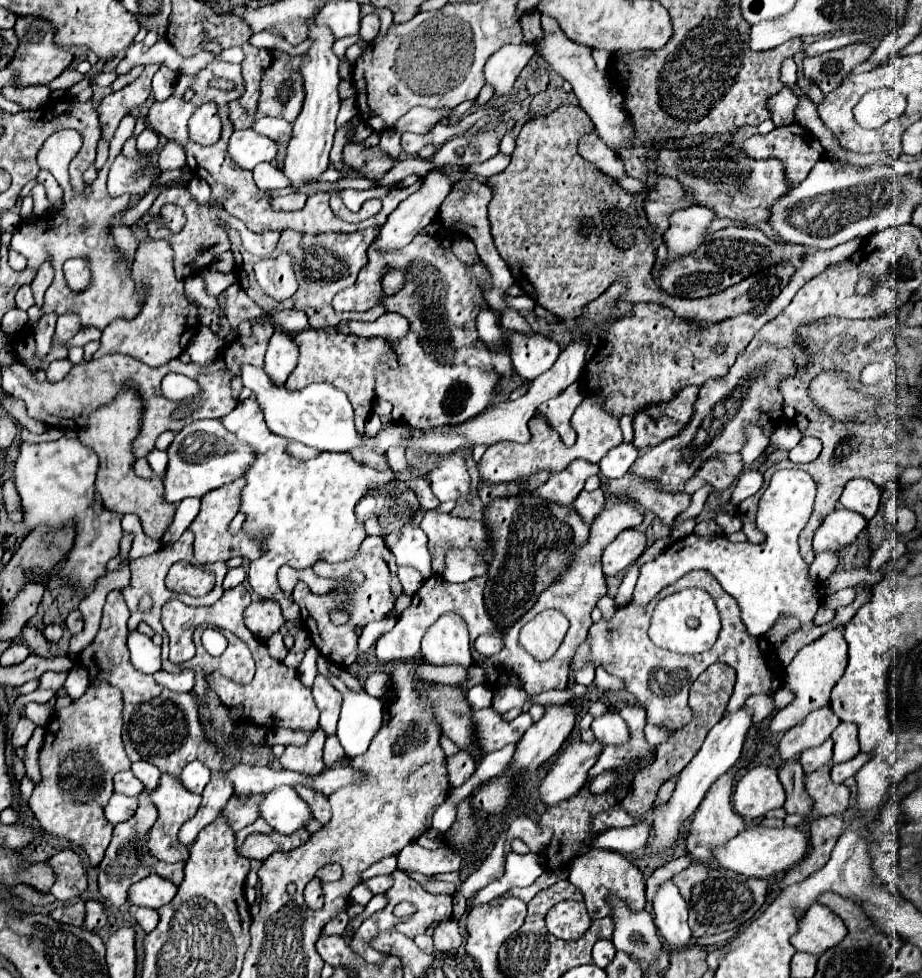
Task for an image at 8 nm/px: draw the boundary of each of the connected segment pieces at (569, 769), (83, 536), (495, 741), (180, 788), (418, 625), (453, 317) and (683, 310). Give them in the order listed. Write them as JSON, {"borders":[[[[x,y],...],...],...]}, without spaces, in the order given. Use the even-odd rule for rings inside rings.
{"borders":[[[[572,740],[560,752],[556,762],[552,764],[550,772],[542,780],[540,796],[544,804],[558,804],[568,800],[570,796],[578,794],[578,790],[588,780],[588,770],[596,764],[598,756],[602,754],[602,742],[582,742]]],[[[76,430],[64,432],[58,442],[44,442],[38,446],[22,442],[16,462],[14,482],[24,508],[22,524],[26,524],[30,530],[34,530],[38,524],[50,524],[56,528],[62,528],[64,524],[76,524],[74,546],[62,570],[62,582],[70,584],[76,596],[86,596],[94,590],[96,580],[106,574],[106,562],[118,556],[118,542],[122,538],[122,516],[96,504],[96,470],[98,456],[78,440]]],[[[492,706],[474,710],[474,724],[478,732],[478,744],[480,750],[494,752],[504,748],[506,744],[518,744],[524,732],[532,726],[532,718],[528,712],[524,716],[518,716],[512,722],[506,722],[502,714],[498,714]]],[[[162,774],[160,786],[150,794],[150,798],[154,800],[154,804],[156,804],[158,812],[160,812],[156,824],[154,824],[152,832],[150,832],[150,840],[148,840],[148,848],[150,848],[152,856],[156,860],[162,860],[162,862],[186,862],[190,858],[190,846],[178,842],[178,830],[198,810],[200,796],[188,792],[184,788],[184,784],[180,782],[180,778],[170,776],[170,774]]],[[[432,574],[422,588],[414,594],[410,608],[406,608],[402,612],[402,616],[398,618],[396,626],[386,632],[384,636],[380,636],[378,644],[376,644],[376,656],[380,662],[396,662],[396,660],[412,660],[420,656],[420,640],[424,636],[424,632],[428,630],[430,624],[434,624],[434,620],[438,620],[438,616],[442,616],[444,612],[458,612],[470,630],[470,640],[474,642],[480,634],[488,634],[494,630],[494,622],[490,620],[490,616],[484,610],[484,600],[482,600],[482,592],[486,586],[487,576],[480,576],[462,584],[450,584],[446,582],[442,576]]],[[[442,222],[428,224],[418,232],[416,240],[412,240],[412,246],[404,246],[400,250],[380,252],[373,241],[367,251],[370,258],[368,266],[358,274],[352,286],[334,296],[332,306],[334,310],[362,312],[370,310],[380,296],[388,312],[400,312],[410,320],[410,328],[420,334],[426,352],[436,360],[442,360],[442,364],[474,364],[502,372],[502,376],[510,376],[512,362],[506,350],[492,350],[476,332],[476,316],[486,308],[486,302],[482,300],[478,280],[474,280],[468,266],[452,254],[450,244],[452,234],[442,226]],[[392,268],[404,268],[408,282],[396,296],[384,298],[380,292],[380,276]]],[[[560,106],[548,116],[534,118],[526,122],[516,138],[516,148],[512,152],[512,162],[506,170],[500,174],[494,174],[488,184],[494,192],[490,204],[488,204],[488,220],[492,226],[492,238],[498,254],[508,264],[516,284],[540,306],[550,310],[552,314],[558,314],[564,318],[564,322],[578,320],[584,314],[584,308],[600,298],[610,284],[616,278],[622,278],[626,282],[628,292],[620,298],[622,302],[658,302],[666,304],[678,316],[694,316],[694,320],[702,320],[702,326],[710,326],[714,322],[726,320],[736,314],[750,312],[750,308],[758,304],[766,304],[766,300],[772,300],[780,294],[780,290],[790,282],[794,274],[794,266],[784,262],[784,282],[782,274],[766,274],[766,276],[748,276],[746,280],[712,294],[708,298],[698,300],[678,300],[672,296],[666,296],[658,288],[658,284],[650,276],[650,260],[654,260],[654,248],[650,238],[640,228],[640,218],[634,208],[634,196],[630,192],[624,192],[618,188],[610,176],[598,172],[590,162],[586,162],[578,154],[578,138],[586,132],[592,132],[592,120],[580,106]],[[578,216],[594,216],[598,220],[598,232],[594,232],[594,240],[590,244],[582,244],[578,240],[578,232],[574,232],[574,220]]]]}

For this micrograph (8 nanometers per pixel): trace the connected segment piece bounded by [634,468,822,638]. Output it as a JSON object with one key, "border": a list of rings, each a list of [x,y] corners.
{"border":[[[800,468],[778,470],[764,490],[756,513],[757,528],[766,536],[764,543],[730,544],[726,536],[702,538],[690,534],[642,566],[634,588],[634,602],[646,606],[662,588],[690,570],[706,570],[712,576],[720,576],[720,586],[736,598],[750,636],[764,636],[782,616],[796,616],[802,626],[810,624],[822,604],[822,596],[818,596],[818,582],[812,582],[808,576],[810,566],[798,554],[798,534],[810,518],[814,496],[816,484],[808,472]]]}

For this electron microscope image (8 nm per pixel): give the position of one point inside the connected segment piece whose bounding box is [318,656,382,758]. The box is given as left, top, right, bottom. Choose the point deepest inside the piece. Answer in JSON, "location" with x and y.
{"location":[361,715]}

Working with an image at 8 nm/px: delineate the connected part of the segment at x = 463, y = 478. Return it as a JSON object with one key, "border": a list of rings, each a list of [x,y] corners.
{"border":[[[470,450],[454,452],[438,462],[428,474],[432,480],[432,492],[440,502],[446,500],[460,500],[460,496],[466,496],[470,492],[470,476],[466,466],[466,454]]]}

